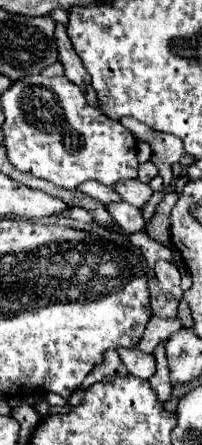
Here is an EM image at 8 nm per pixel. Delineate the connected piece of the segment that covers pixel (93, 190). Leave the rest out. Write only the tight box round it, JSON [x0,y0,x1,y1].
[77,182,121,204]

